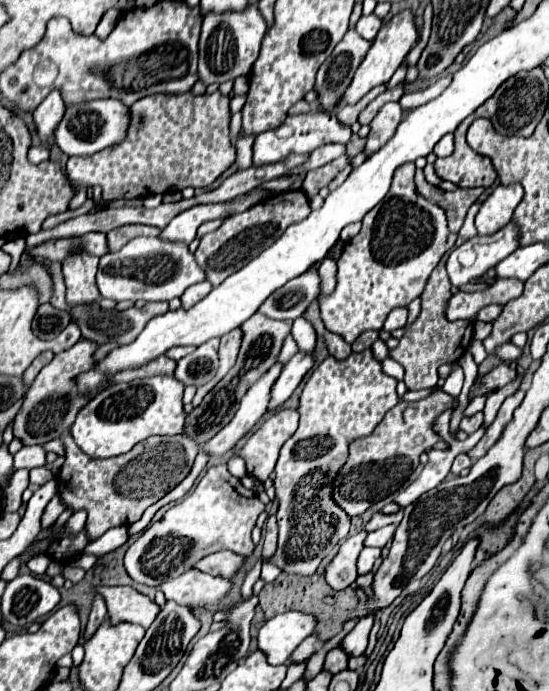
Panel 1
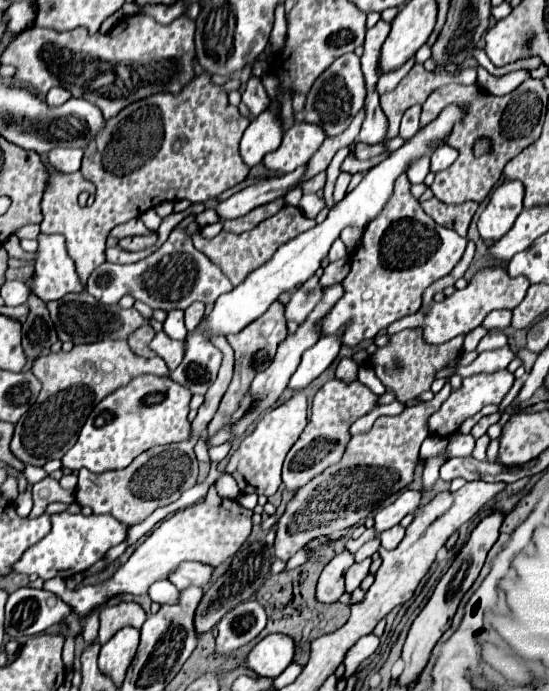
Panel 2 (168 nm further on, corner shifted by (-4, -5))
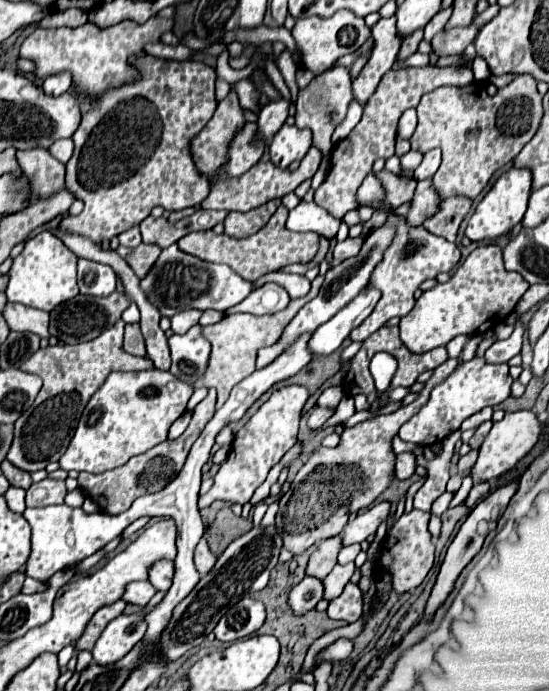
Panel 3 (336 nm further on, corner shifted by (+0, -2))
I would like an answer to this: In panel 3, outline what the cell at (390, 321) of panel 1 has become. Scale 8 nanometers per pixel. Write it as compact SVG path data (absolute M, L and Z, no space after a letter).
M496 243L476 247L446 283L424 291L414 309L400 319L400 341L412 353L426 353L446 345L456 335L486 333L502 323L516 307L530 285L518 273L508 273L502 263L502 249Z

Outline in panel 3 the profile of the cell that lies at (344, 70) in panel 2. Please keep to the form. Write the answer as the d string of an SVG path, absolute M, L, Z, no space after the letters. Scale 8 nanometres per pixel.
M334 67L322 75L314 77L304 89L300 89L298 101L296 101L296 127L312 131L314 147L318 147L322 151L322 157L326 157L330 153L330 149L332 149L330 137L332 137L334 129L344 121L348 103L352 101L352 97L354 97L352 81L350 81L346 67Z

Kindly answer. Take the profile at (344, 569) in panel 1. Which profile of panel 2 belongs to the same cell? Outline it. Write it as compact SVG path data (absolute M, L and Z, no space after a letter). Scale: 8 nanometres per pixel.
M344 550L338 556L334 556L326 568L320 574L318 586L316 586L316 598L320 602L338 602L340 596L346 592L344 586L344 572L354 564L354 554Z

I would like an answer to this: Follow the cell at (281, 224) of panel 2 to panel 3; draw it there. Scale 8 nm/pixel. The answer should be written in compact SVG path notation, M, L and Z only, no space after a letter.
M280 205L276 209L276 213L272 215L272 219L254 235L246 237L246 239L234 239L224 235L216 235L214 231L198 231L198 233L190 233L186 237L182 237L178 241L178 249L186 251L188 255L194 255L202 261L210 261L210 263L226 263L230 265L242 279L246 281L256 281L266 273L274 273L280 271L286 265L292 263L310 263L318 251L318 235L316 233L294 233L286 229L286 217L288 217L288 209L284 205Z

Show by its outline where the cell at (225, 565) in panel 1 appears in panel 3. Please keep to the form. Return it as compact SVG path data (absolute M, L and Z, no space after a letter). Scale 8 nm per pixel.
M158 559L158 563L154 563L154 567L150 567L148 581L158 591L168 591L172 577L174 577L174 563L170 559Z

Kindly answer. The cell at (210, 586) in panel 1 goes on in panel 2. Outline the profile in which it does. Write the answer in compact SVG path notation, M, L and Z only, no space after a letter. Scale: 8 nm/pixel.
M162 580L162 582L154 582L148 590L152 602L158 602L158 604L170 604L170 602L178 602L178 594L180 590L168 582L168 580Z

